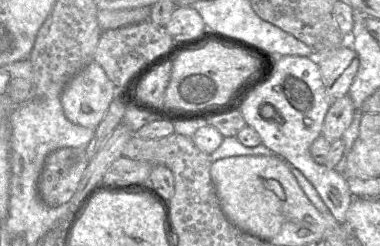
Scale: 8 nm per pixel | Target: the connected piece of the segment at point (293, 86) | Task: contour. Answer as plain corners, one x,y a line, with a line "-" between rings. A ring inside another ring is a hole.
267,53
266,58
268,71
265,79
242,97
238,111
246,125
258,133
261,144
284,159
289,166
298,169
313,185
336,221
346,224
346,212
354,199
346,177
335,169
316,163
310,155
310,146
321,135
324,118
330,108
319,67
309,57
-
265,104
275,110
271,118
261,115

